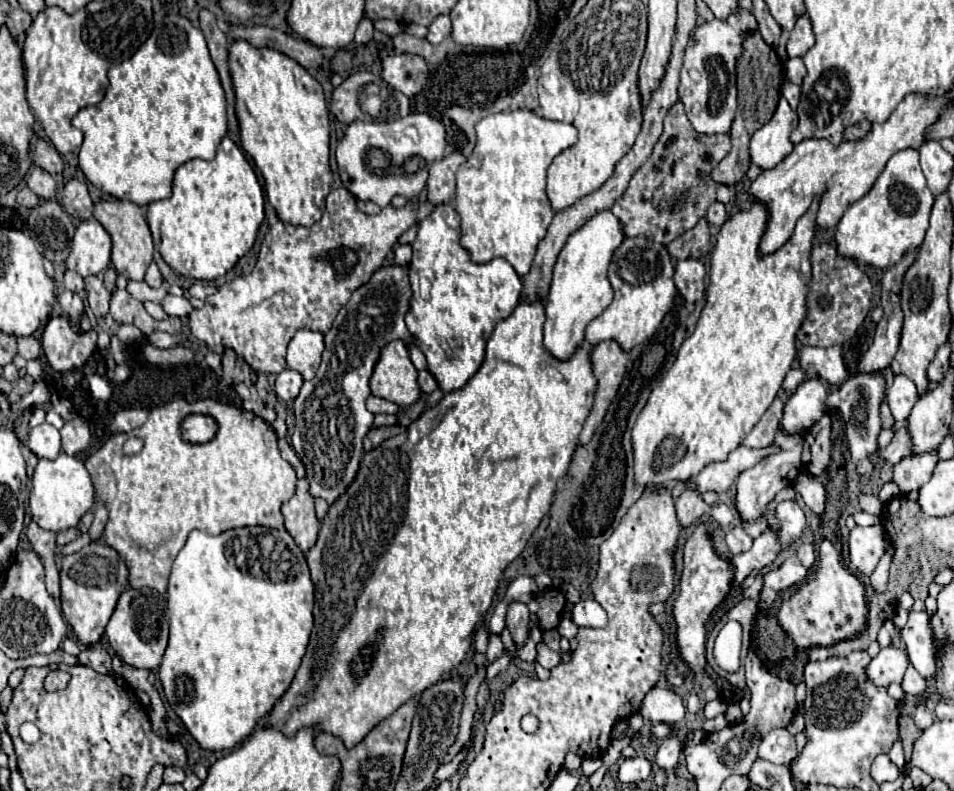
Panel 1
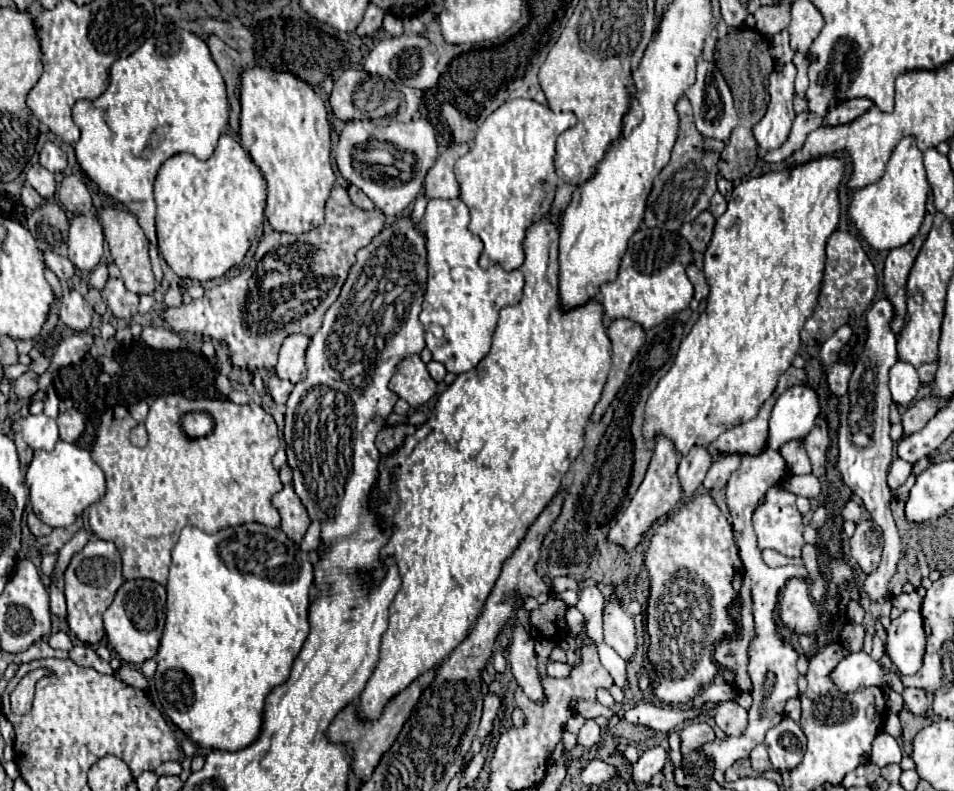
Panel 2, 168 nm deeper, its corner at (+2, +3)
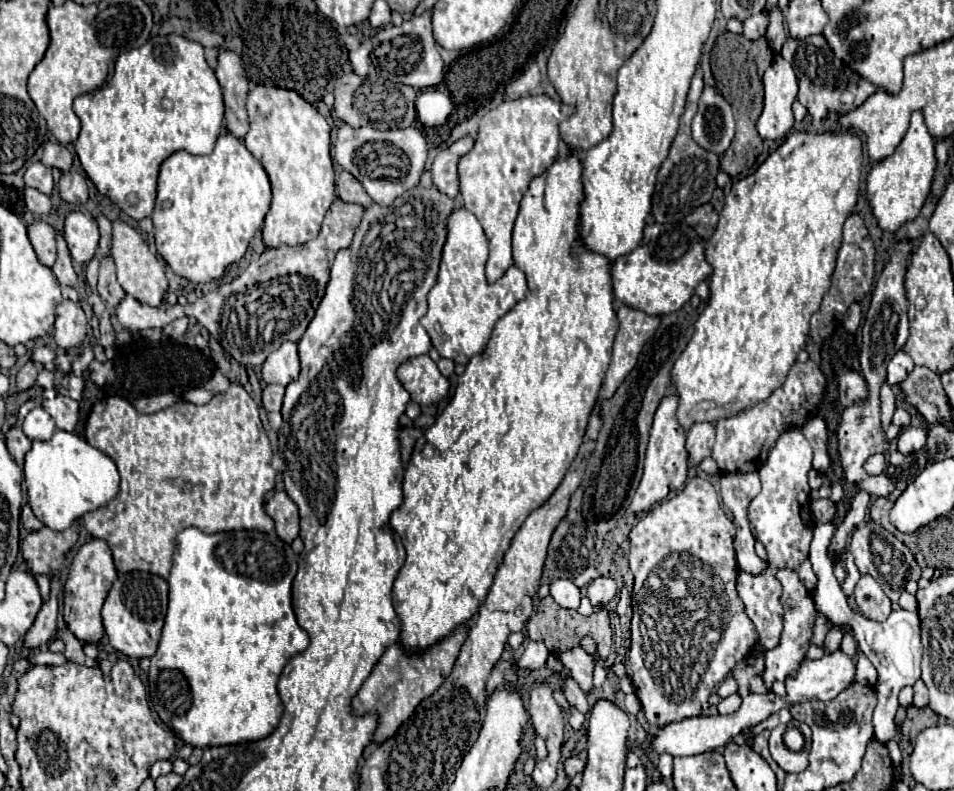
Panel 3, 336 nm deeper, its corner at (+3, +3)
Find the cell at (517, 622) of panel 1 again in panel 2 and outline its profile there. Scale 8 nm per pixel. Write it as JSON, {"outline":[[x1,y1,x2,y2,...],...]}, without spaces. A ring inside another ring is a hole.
{"outline":[[516,618,512,622,512,644,508,650,508,660,512,666,512,674,518,682,518,686,524,690,524,694,534,700,542,702,542,684,536,670,536,652,534,652,534,640,526,632,526,628]]}

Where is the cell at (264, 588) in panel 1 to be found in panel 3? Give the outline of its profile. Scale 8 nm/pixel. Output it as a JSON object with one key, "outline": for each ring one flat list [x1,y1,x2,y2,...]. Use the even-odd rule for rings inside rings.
{"outline":[[185,528,177,536,177,552,173,554,173,568,169,576,169,608,165,616,163,636,159,640,157,652,151,656,151,668,149,668,149,696,153,710,159,714,159,718,187,744,197,748,209,748,209,746,225,746,225,744,237,744,245,740,259,740,271,734,275,726,279,724,279,718,283,714,283,704,277,694,277,680,283,670,283,666,293,658,295,654,303,652,307,648,307,632,297,624,293,608,291,608,291,582,297,574,297,554,293,554,291,546,281,542,275,532,265,534,257,530,241,530,241,532,219,532,219,534,203,534,197,528]]}

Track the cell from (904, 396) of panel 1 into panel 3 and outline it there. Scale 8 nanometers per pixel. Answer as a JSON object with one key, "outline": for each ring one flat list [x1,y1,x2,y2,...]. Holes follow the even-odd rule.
{"outline":[[899,350,891,360,889,360,889,364,887,364,887,382,891,384,891,386,895,386,895,384,899,384,901,380,905,380,907,378,907,374,913,370,913,360,911,360,911,356,905,352,905,350]]}

